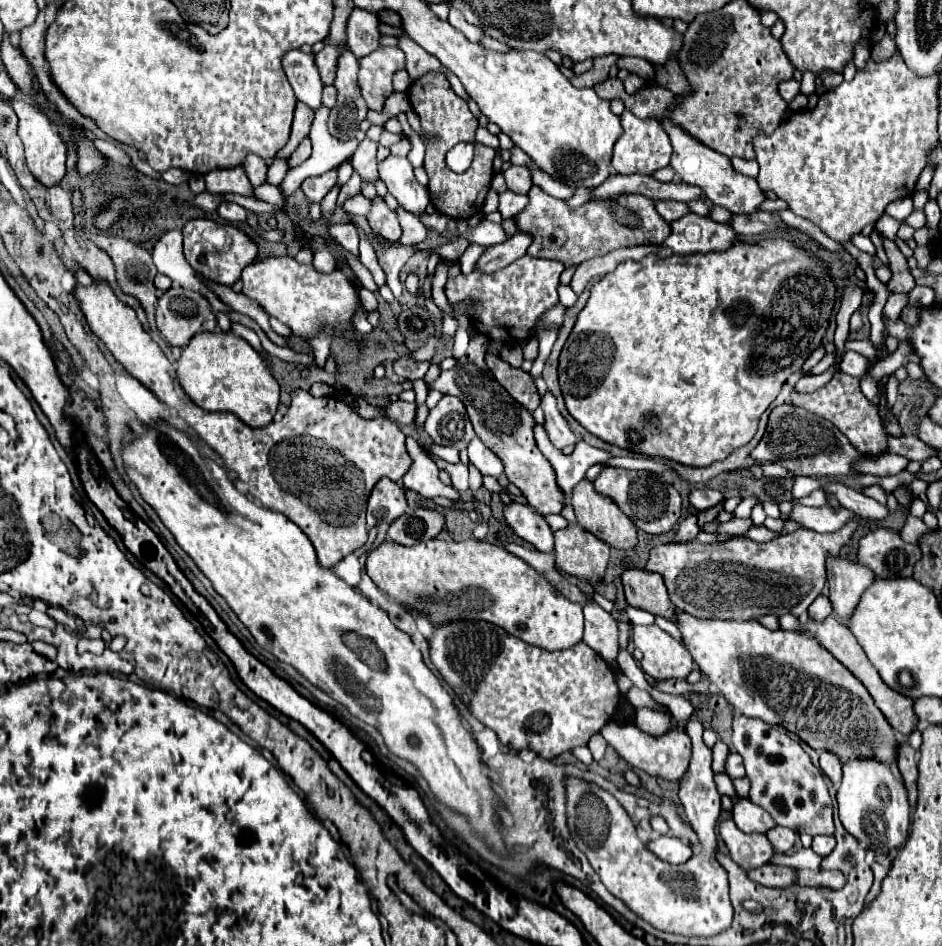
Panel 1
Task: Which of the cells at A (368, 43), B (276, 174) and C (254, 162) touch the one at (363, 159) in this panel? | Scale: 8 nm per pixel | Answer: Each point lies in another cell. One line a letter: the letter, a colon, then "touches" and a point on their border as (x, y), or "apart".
A: apart
B: apart
C: apart

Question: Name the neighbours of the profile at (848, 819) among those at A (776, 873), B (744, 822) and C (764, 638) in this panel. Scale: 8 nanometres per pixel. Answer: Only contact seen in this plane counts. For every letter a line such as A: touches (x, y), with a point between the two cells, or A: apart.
A: apart
B: apart
C: touches (871, 757)

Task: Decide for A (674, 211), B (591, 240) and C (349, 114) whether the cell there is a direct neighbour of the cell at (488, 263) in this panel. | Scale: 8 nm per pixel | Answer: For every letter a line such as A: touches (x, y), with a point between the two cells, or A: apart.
A: apart
B: touches (531, 239)
C: apart

